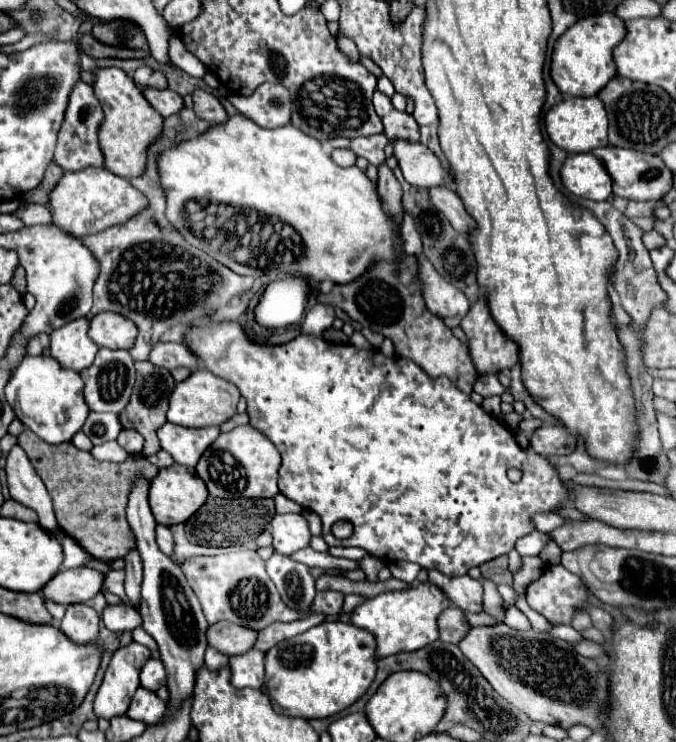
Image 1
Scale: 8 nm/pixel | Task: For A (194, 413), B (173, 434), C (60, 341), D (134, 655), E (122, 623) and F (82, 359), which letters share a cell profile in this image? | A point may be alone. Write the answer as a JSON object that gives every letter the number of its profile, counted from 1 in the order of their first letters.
{"A":1,"B":2,"C":3,"D":4,"E":5,"F":3}

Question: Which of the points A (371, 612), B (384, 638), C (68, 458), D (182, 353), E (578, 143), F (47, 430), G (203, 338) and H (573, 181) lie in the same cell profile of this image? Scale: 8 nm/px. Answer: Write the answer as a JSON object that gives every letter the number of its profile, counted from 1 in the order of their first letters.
{"A":1,"B":1,"C":2,"D":3,"E":4,"F":5,"G":6,"H":7}

